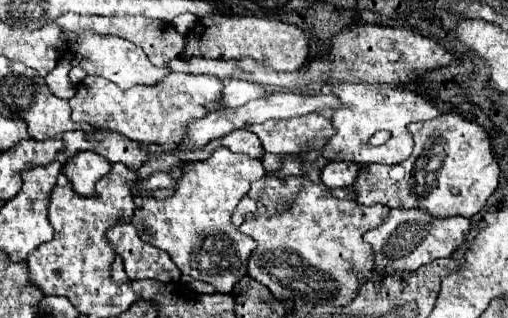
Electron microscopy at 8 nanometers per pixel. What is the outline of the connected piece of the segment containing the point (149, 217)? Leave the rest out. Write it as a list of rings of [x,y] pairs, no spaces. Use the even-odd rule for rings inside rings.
[[[220,146],[208,160],[184,166],[184,174],[176,182],[170,198],[154,200],[150,196],[134,196],[136,210],[132,224],[144,242],[168,252],[182,274],[212,284],[220,294],[230,294],[240,280],[238,272],[246,272],[248,258],[256,248],[256,240],[240,234],[232,224],[232,212],[248,194],[250,184],[260,180],[264,172],[260,160]]]

